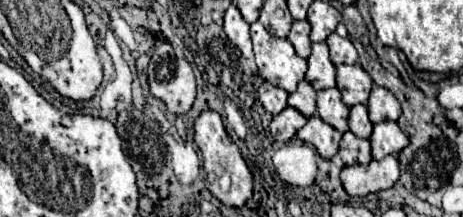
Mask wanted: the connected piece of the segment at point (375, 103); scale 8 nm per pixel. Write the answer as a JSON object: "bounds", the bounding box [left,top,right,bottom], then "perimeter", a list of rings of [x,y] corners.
{"bounds":[368,85,400,123],"perimeter":[[[374,85],[372,87],[372,95],[368,99],[368,113],[370,113],[370,121],[372,123],[380,123],[380,121],[396,121],[400,117],[400,103],[398,99],[384,87]]]}

